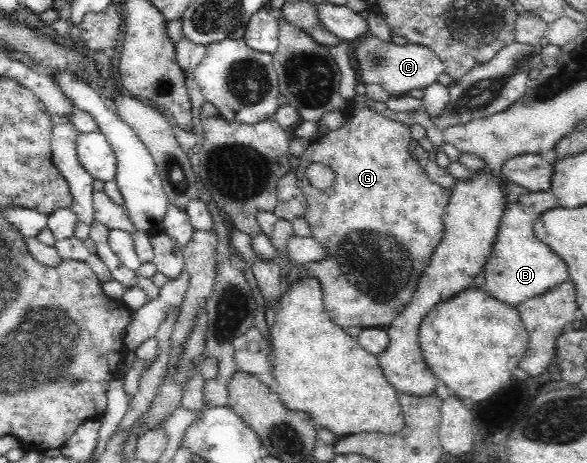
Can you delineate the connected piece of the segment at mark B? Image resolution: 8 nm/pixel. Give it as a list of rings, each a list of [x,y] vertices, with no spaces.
[[[512,181],[505,183],[506,206],[499,220],[498,232],[489,259],[484,264],[485,282],[482,290],[492,299],[510,307],[517,307],[526,300],[548,292],[550,288],[569,279],[569,272],[563,260],[551,251],[533,231],[534,221],[543,212],[558,207],[558,201],[551,191],[530,192]]]

